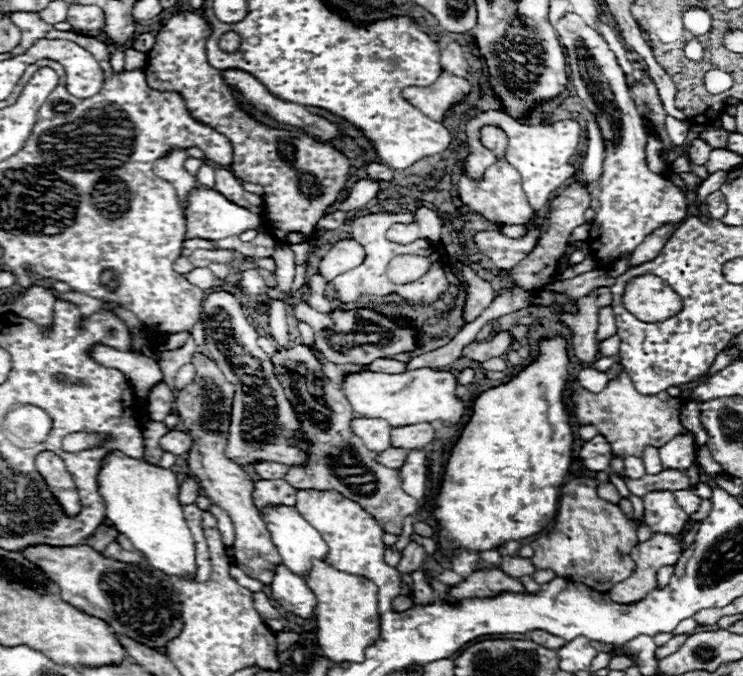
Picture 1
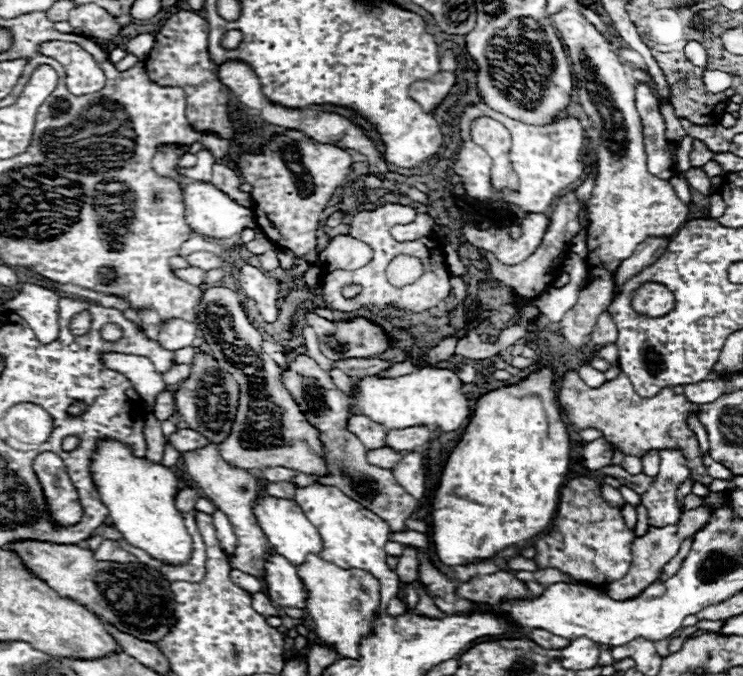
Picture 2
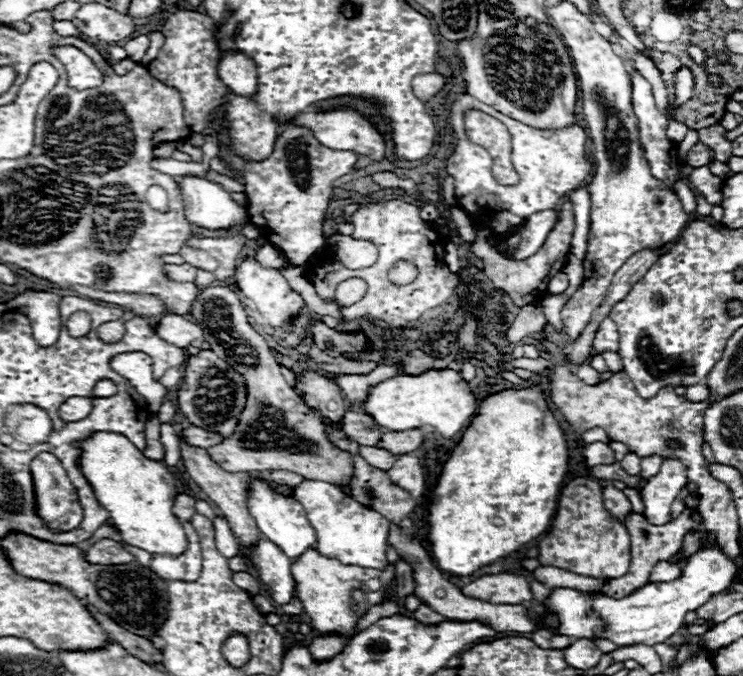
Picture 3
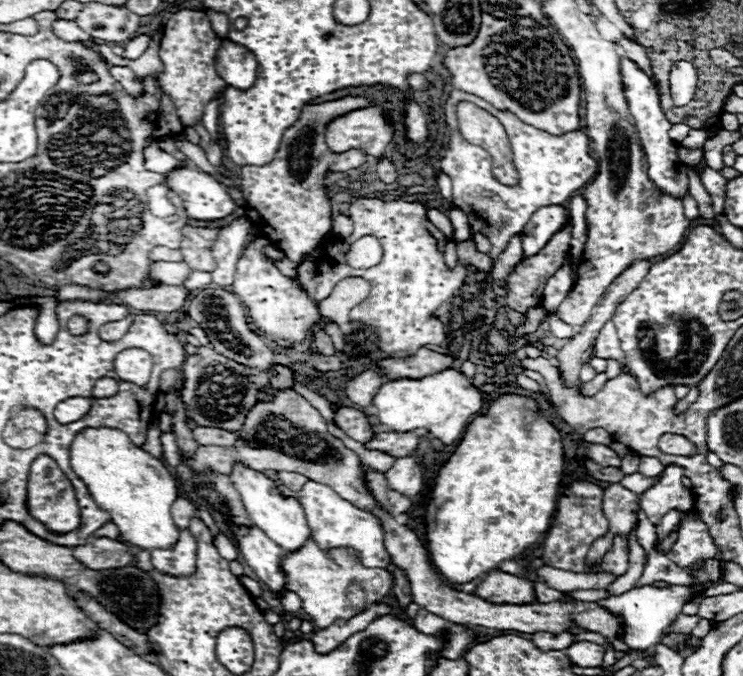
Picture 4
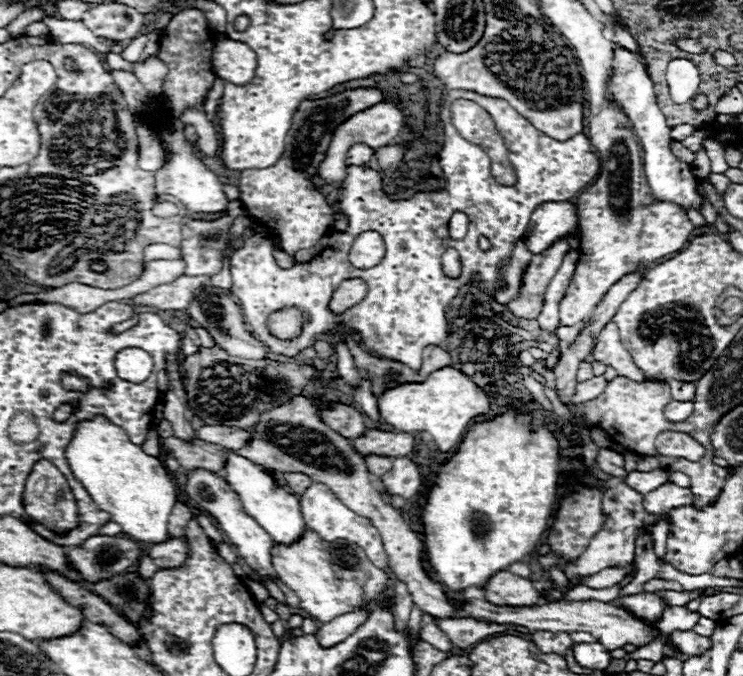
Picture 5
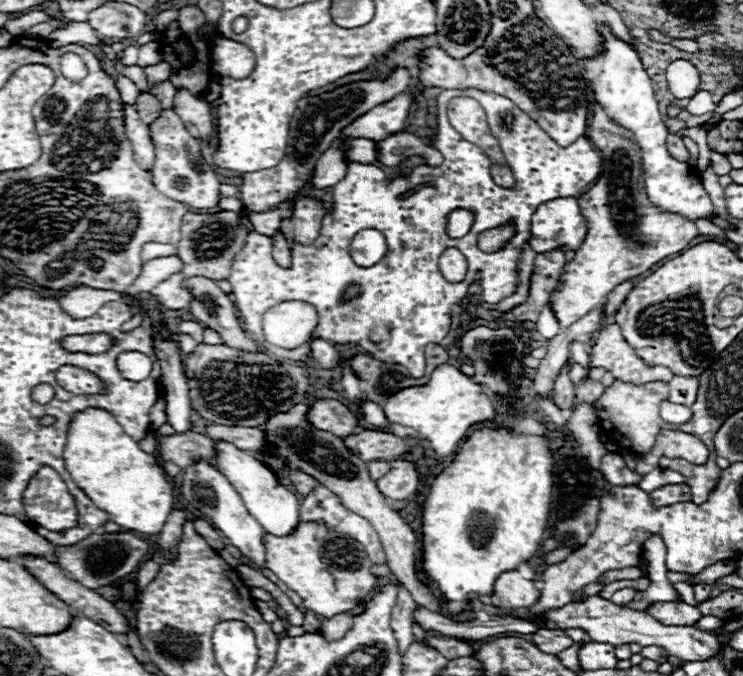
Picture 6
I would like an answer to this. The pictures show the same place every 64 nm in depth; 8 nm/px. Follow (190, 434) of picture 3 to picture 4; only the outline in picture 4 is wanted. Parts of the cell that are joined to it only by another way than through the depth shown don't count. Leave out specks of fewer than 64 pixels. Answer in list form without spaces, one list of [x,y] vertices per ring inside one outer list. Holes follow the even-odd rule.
[[[196,426],[194,428],[194,440],[200,446],[234,446],[240,440],[240,436],[238,436],[238,432],[228,432],[222,428]]]

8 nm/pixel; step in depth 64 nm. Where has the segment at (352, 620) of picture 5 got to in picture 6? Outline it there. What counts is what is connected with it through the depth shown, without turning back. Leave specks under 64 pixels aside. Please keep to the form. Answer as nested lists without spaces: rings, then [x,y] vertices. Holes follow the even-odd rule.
[[[340,614],[340,616],[332,616],[332,618],[322,620],[320,632],[322,632],[328,640],[334,640],[334,638],[344,636],[344,630],[350,628],[350,626],[352,626],[350,614]]]

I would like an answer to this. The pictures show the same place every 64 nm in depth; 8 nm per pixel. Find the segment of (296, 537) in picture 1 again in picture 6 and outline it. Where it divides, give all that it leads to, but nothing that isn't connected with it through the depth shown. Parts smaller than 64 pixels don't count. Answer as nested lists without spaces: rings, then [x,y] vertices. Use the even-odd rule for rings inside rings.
[[[218,440],[214,444],[214,450],[216,450],[216,466],[220,468],[220,472],[224,472],[224,476],[228,476],[228,480],[232,482],[236,492],[242,496],[248,512],[258,520],[258,524],[266,532],[276,534],[276,536],[290,534],[300,520],[298,498],[286,486],[282,486],[276,474],[250,452],[240,450],[232,442],[226,442],[226,440]]]

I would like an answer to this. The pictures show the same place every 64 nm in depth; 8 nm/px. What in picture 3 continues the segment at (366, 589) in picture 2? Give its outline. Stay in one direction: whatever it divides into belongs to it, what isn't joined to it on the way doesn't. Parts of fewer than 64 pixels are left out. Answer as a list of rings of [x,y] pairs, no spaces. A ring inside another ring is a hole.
[[[308,548],[292,562],[290,570],[296,582],[296,596],[302,600],[304,612],[312,618],[312,626],[320,634],[336,632],[350,638],[356,634],[356,620],[372,606],[384,602],[384,592],[394,582],[395,566],[389,564],[384,570],[360,568],[354,564],[342,564],[336,558],[322,556],[316,548]]]

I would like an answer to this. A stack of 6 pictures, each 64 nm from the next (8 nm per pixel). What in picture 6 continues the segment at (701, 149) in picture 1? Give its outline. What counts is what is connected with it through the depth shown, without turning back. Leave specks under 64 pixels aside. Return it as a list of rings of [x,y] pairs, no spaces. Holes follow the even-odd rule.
[[[668,134],[668,138],[666,138],[666,148],[668,148],[668,152],[670,152],[672,158],[682,160],[682,162],[688,162],[690,154],[688,154],[688,150],[686,150],[686,146],[684,146],[684,142],[682,142],[680,136]]]

